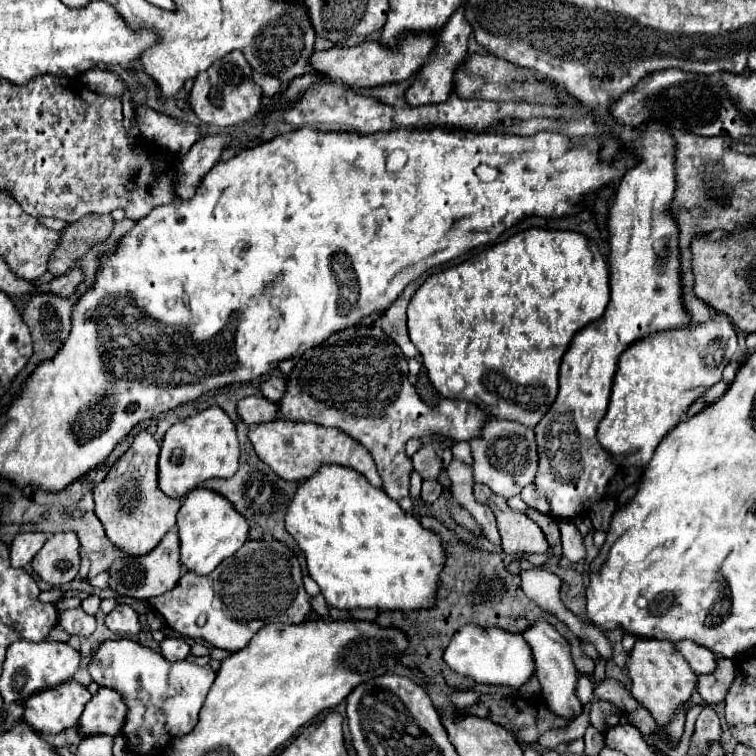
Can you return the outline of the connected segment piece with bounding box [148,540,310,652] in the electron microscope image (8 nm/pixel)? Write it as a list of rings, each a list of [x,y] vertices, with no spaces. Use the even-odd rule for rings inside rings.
[[[248,540],[208,576],[184,572],[170,592],[148,602],[172,630],[228,652],[242,650],[254,632],[266,624],[300,624],[310,612],[310,596],[302,584],[300,564],[294,552],[276,540]]]

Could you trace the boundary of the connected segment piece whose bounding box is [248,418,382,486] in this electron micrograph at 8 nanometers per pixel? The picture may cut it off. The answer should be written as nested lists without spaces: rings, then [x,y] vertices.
[[[276,418],[272,422],[254,426],[248,432],[248,440],[250,440],[256,456],[264,464],[268,464],[270,470],[274,474],[278,474],[282,480],[302,482],[302,480],[310,478],[310,474],[314,474],[314,470],[318,470],[318,466],[322,466],[322,464],[340,464],[340,466],[348,466],[348,468],[364,474],[370,484],[382,486],[382,478],[376,472],[370,452],[358,440],[354,440],[352,436],[348,436],[342,430],[326,428],[326,426],[320,426],[314,422],[290,422],[284,418]]]

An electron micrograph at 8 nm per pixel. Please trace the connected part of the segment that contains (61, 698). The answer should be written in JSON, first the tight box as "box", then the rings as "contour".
{"box":[24,680,92,734],"contour":[[[68,680],[28,698],[24,708],[24,720],[36,732],[58,734],[78,724],[78,718],[90,698],[92,694],[82,684]]]}

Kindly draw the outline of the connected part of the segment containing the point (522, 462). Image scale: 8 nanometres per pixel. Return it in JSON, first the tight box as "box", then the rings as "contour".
{"box":[470,418,538,498],"contour":[[[492,418],[482,428],[482,434],[470,440],[472,446],[472,474],[474,482],[490,486],[496,494],[508,498],[520,494],[524,486],[532,484],[538,472],[538,452],[536,452],[536,434],[532,428],[512,422],[512,420],[496,420]]]}

